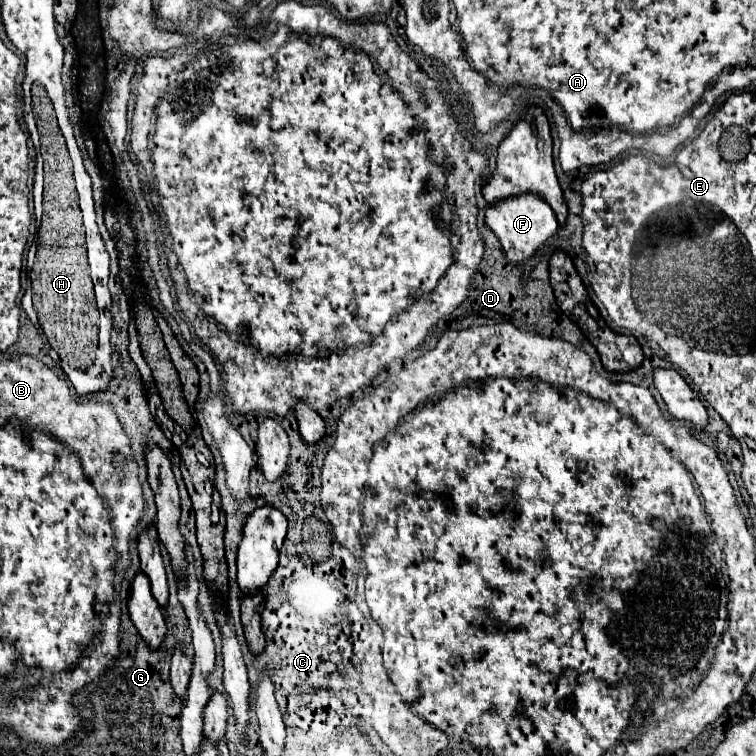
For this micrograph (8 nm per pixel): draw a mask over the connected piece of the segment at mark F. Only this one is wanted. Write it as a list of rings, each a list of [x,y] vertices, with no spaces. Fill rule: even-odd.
[[[522,194],[508,200],[502,200],[498,204],[488,206],[486,210],[486,226],[492,230],[492,234],[500,240],[502,252],[506,262],[510,264],[522,264],[528,258],[536,254],[536,250],[550,240],[558,232],[558,220],[552,208],[534,194]]]

